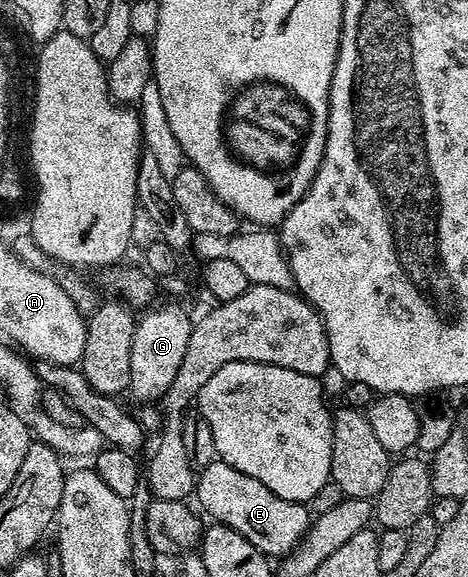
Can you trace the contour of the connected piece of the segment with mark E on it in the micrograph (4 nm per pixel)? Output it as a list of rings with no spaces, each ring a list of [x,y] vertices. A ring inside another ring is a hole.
[[[218,458],[198,473],[193,496],[199,499],[200,506],[212,516],[214,523],[237,530],[269,558],[282,558],[298,547],[313,521],[307,504],[273,494],[273,490],[261,486],[257,478],[233,470],[233,466]]]

